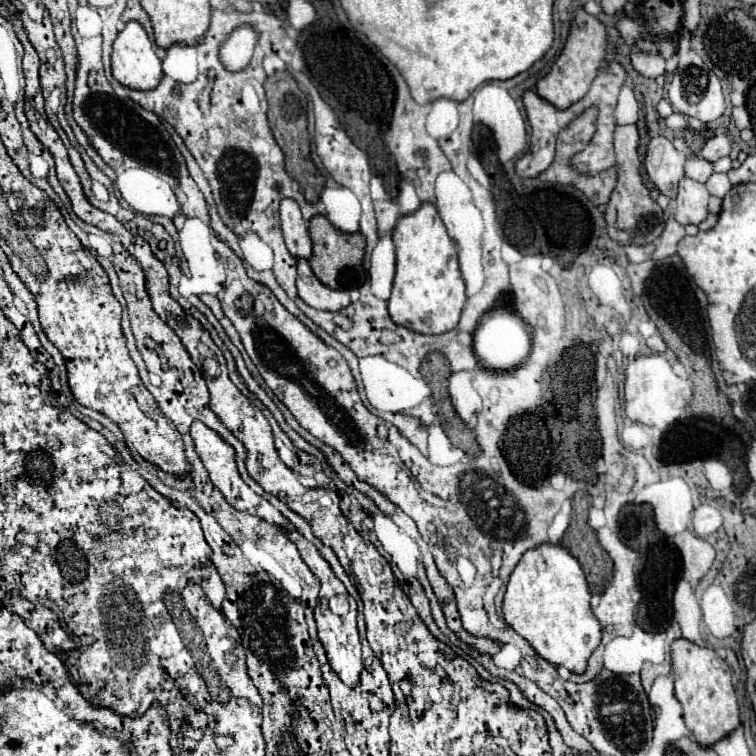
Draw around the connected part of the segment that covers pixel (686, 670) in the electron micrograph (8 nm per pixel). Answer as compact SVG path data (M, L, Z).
M688 639L672 641L672 673L676 677L676 697L684 709L686 727L700 745L712 745L730 735L740 725L740 707L732 687L730 665L710 647L700 647Z

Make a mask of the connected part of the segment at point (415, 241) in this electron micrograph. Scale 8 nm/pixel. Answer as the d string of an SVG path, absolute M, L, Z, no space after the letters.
M422 203L414 213L402 215L392 231L392 239L396 245L396 275L392 285L392 297L388 299L390 317L394 323L408 327L426 335L440 335L452 331L458 325L462 307L466 303L466 285L458 265L458 249L456 243L448 237L448 231L432 203Z

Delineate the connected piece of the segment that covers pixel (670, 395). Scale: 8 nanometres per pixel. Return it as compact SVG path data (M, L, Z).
M642 355L628 363L626 367L626 415L632 421L650 423L662 431L666 431L670 425L674 425L682 415L686 403L692 399L692 381L678 377L670 363L660 355Z

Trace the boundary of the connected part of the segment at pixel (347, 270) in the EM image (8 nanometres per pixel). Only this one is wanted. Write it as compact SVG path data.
M314 215L310 219L310 237L312 237L312 257L308 259L314 275L328 285L330 289L354 289L364 281L364 273L360 269L364 259L364 235L362 233L344 233L338 231L324 215Z

